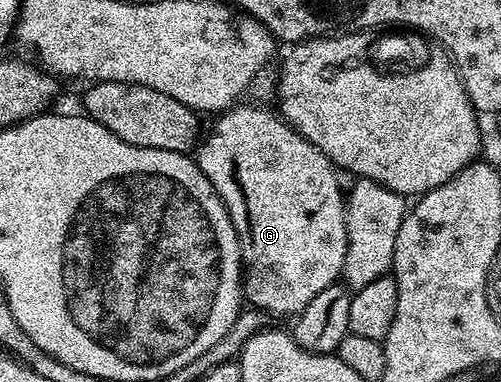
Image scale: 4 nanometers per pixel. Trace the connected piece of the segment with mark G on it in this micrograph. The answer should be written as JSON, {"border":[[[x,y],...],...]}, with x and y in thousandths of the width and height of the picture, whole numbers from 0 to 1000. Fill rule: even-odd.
{"border":[[[469,272],[457,288],[437,296],[429,306],[435,312],[427,319],[427,343],[413,361],[409,353],[393,385],[391,421],[397,440],[407,450],[407,461],[415,461],[423,492],[431,492],[431,503],[451,539],[455,565],[471,597],[471,618],[483,662],[483,767],[489,788],[505,809],[529,817],[539,827],[541,822],[593,827],[619,793],[623,775],[631,775],[631,764],[647,764],[647,754],[669,746],[685,725],[691,660],[691,529],[687,526],[687,497],[675,490],[673,461],[677,463],[677,458],[655,419],[655,408],[647,408],[647,398],[639,398],[639,387],[631,387],[607,356],[591,348],[587,335],[573,325],[569,309],[557,304],[545,285],[539,291],[529,288],[523,277],[483,275]]]}

